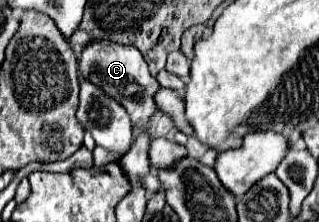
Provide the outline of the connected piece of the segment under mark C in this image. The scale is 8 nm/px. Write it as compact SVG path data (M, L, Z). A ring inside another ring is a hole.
M93 41L81 53L79 71L83 77L91 79L91 83L99 85L109 97L113 97L117 103L121 103L127 109L127 113L135 125L147 123L153 117L153 113L157 111L153 97L155 97L155 91L159 91L159 83L155 77L151 77L145 59L133 45L117 45L111 41Z

